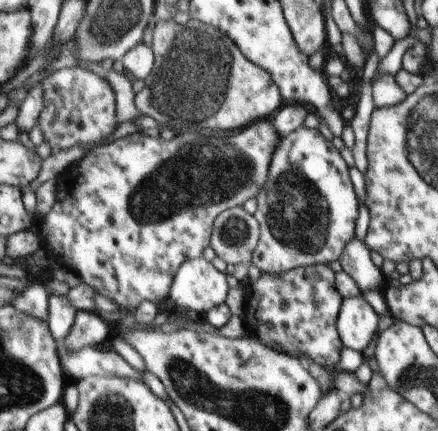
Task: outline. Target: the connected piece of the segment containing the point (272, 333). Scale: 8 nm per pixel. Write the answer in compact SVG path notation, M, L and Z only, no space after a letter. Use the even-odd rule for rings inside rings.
M314 264L311 267L296 267L292 271L279 274L262 273L256 282L252 283L253 296L259 298L257 316L259 325L250 329L251 333L260 336L264 344L279 344L282 352L299 358L304 353L311 364L334 367L340 361L340 352L343 348L342 338L338 332L338 317L343 298L339 293L336 274L328 265Z

